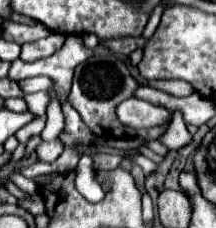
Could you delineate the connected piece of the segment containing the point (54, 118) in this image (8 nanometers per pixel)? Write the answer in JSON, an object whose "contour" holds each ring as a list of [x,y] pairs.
{"contour":[[[48,91],[52,101],[50,101],[50,107],[48,107],[48,121],[46,121],[46,127],[42,131],[42,139],[56,139],[62,129],[64,129],[64,115],[62,115],[62,109],[60,109],[60,103],[58,99],[54,99],[54,91]]]}

